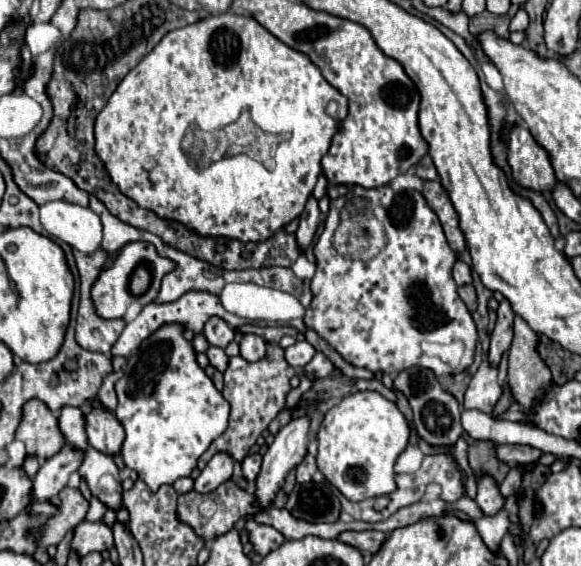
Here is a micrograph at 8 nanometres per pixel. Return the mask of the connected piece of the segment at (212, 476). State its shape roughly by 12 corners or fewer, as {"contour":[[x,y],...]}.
{"contour":[[216,454],[194,480],[208,494],[230,480],[234,460]]}

